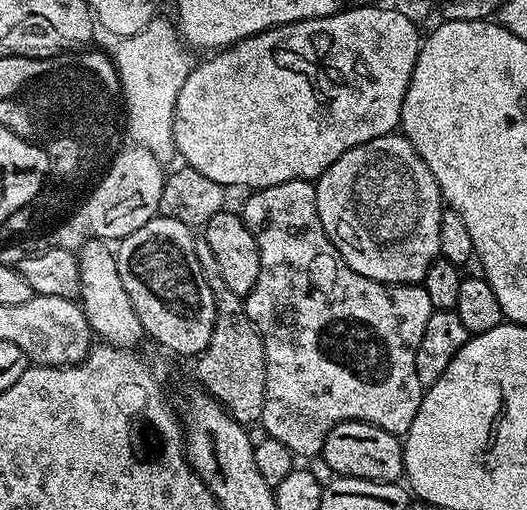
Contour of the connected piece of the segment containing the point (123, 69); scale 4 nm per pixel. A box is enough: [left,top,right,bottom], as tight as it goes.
[114,19,192,161]

